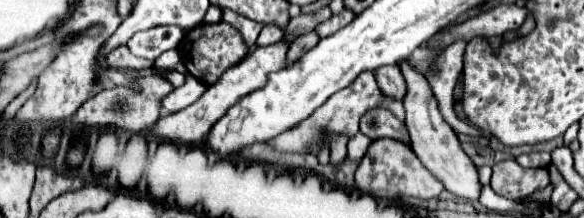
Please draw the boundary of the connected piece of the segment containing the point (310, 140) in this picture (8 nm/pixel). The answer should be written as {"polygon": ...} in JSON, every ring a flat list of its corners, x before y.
{"polygon":[[363,72,359,74,359,78,355,78,355,82,339,92,335,92,323,106,319,106,319,110,315,110,309,118,305,118,299,126,293,126,291,130,271,138,267,144,275,150,275,152,283,152,283,154,317,154,321,146,331,146,335,142,337,136,345,134,347,138,353,138,359,132,359,118,363,114,367,114,367,110,379,108,383,106,385,110,391,110,399,120,403,120,405,110,401,102,395,102,393,98,387,98,371,72]]}

